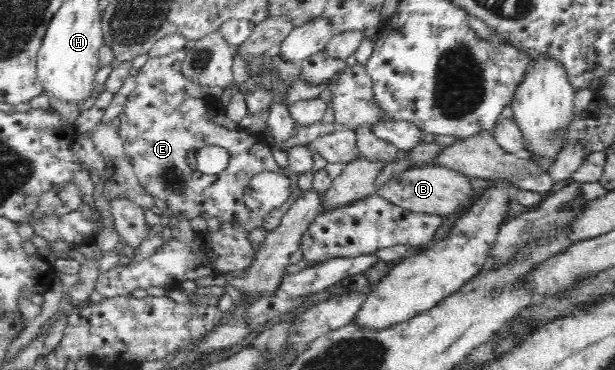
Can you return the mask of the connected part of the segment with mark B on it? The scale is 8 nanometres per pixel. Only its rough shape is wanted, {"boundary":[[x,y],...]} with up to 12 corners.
{"boundary":[[409,168],[374,194],[416,213],[448,216],[480,193],[470,177]]}

